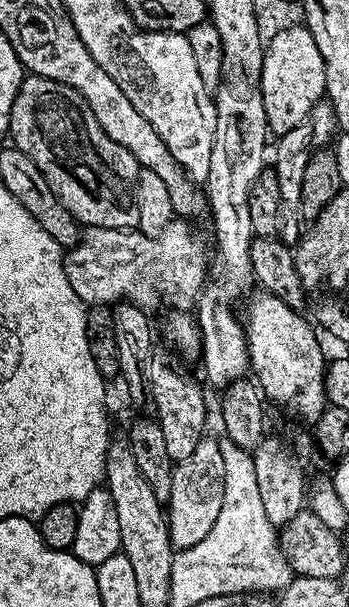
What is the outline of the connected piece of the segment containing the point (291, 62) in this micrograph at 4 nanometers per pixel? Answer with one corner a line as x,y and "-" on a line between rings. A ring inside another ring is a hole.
299,24
272,39
263,50
261,67
261,91
267,130
273,136
281,137
305,124
311,110
325,96
326,81
323,55
309,28

